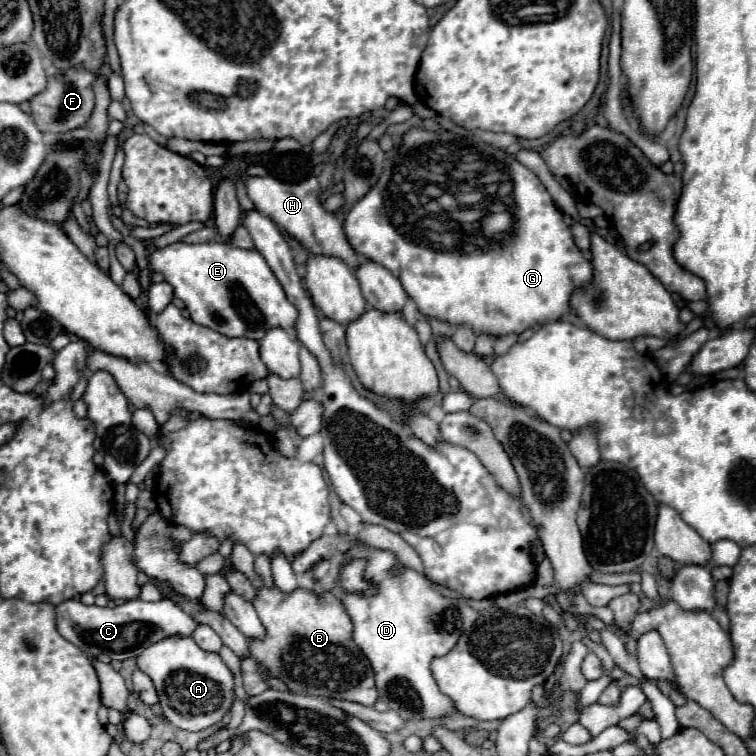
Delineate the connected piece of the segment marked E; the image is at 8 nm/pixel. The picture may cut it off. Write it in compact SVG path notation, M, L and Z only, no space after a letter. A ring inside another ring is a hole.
M177 241L149 255L149 265L173 287L173 295L185 303L195 323L227 337L261 339L267 329L289 329L297 321L297 309L287 301L283 287L257 249L239 249L227 243Z

